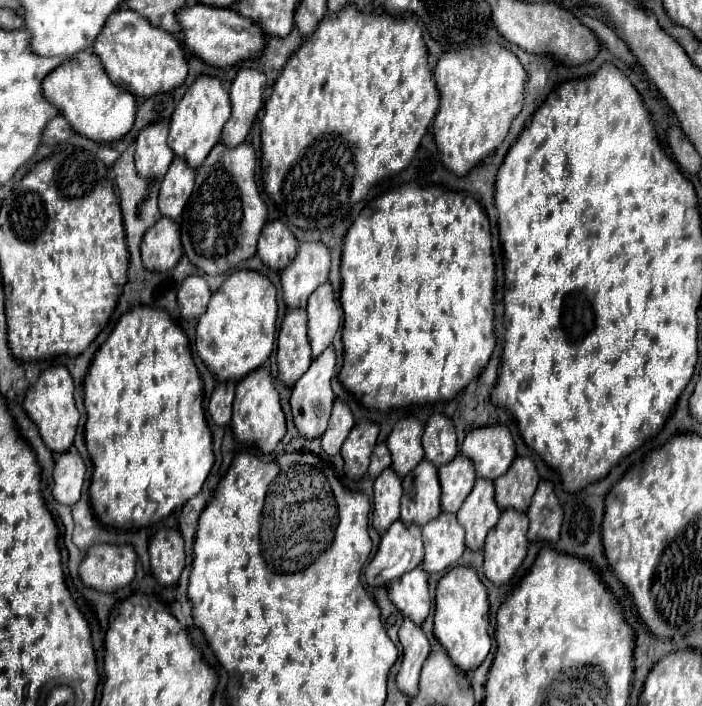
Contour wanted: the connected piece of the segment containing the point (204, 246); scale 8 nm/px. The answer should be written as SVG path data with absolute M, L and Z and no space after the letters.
M249 143L235 149L215 145L197 169L195 193L181 219L181 241L189 261L207 275L223 275L255 255L257 239L267 221L267 207L255 185L255 151Z

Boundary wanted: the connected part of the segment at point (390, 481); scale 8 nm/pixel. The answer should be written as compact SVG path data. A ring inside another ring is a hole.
M389 467L385 469L373 485L373 527L383 535L391 523L399 519L403 487L397 473Z

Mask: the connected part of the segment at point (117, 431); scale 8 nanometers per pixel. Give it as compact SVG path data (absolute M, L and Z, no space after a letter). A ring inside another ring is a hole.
M139 307L127 315L121 315L113 333L101 345L101 349L97 351L97 355L89 367L89 373L85 377L85 387L83 387L83 405L87 409L85 443L87 443L89 455L93 459L93 477L91 477L89 495L91 495L91 505L93 505L95 517L99 517L101 525L113 527L113 529L149 527L149 525L161 521L163 517L171 515L177 507L183 507L189 499L193 499L201 491L201 485L207 479L207 475L213 467L213 461L215 461L213 459L213 447L211 447L211 431L205 423L205 413L203 413L203 385L201 385L199 371L193 363L193 357L191 357L187 335L169 319L169 315L165 311Z

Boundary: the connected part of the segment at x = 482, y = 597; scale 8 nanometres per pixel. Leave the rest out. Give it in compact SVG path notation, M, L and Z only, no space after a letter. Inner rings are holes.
M455 567L449 573L445 573L437 583L435 605L437 605L435 617L433 617L435 639L443 645L447 657L455 661L457 669L463 669L463 673L477 669L485 661L491 649L491 639L487 633L489 601L487 601L485 585L477 577L477 571L471 567Z

